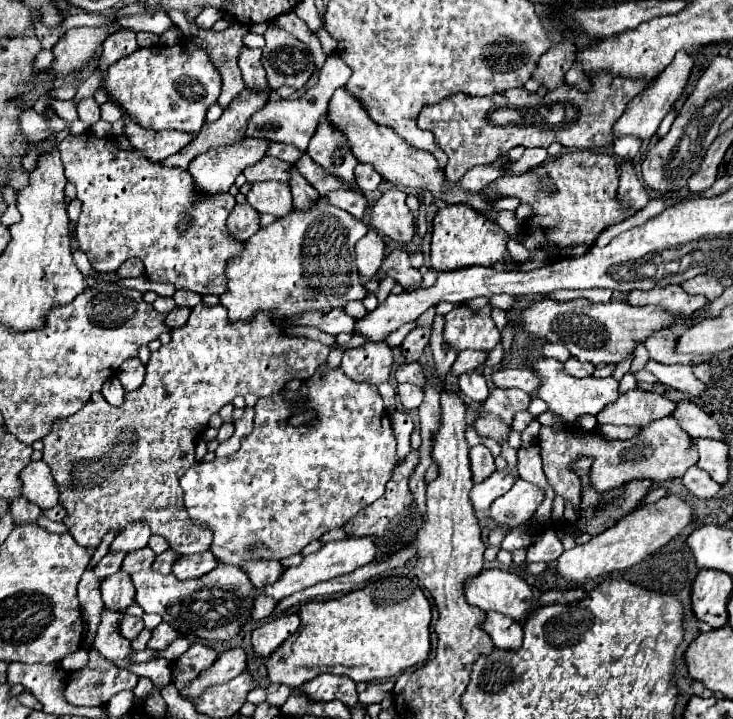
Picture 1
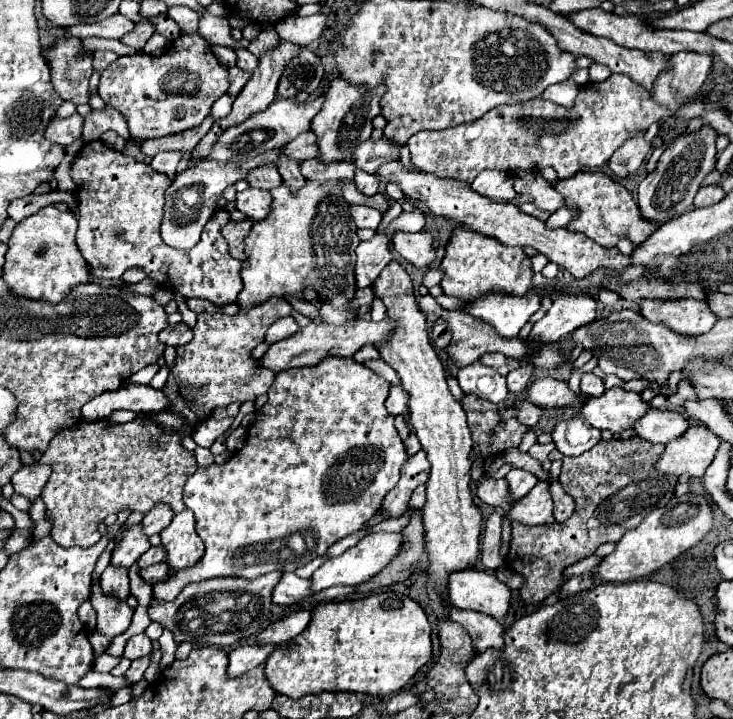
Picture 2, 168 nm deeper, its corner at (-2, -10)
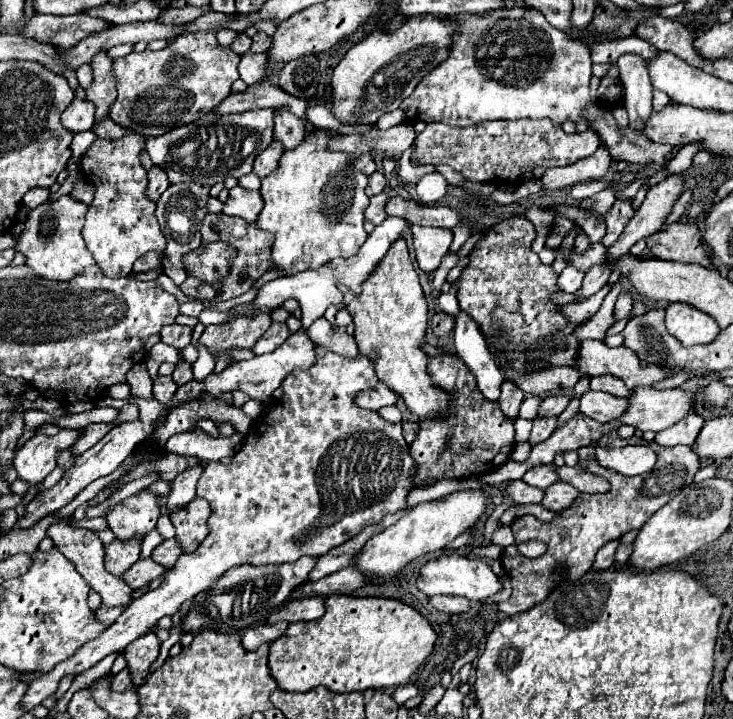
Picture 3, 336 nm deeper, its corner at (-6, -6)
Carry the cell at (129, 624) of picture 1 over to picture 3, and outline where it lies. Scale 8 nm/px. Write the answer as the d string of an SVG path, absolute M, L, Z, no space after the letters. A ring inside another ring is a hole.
M153 632L143 634L135 642L131 642L131 646L125 648L123 656L127 660L127 668L131 670L135 688L139 688L143 682L147 682L147 676L151 674L151 664L159 656L159 648L161 648L161 642Z

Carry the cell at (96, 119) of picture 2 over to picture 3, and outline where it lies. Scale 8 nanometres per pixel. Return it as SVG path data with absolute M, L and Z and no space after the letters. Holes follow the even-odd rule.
M101 50L99 54L95 54L91 68L93 68L93 82L85 90L85 94L87 94L87 100L91 100L97 108L95 120L103 120L103 118L107 118L107 110L117 96L115 74L111 72L113 58L107 56L107 50Z

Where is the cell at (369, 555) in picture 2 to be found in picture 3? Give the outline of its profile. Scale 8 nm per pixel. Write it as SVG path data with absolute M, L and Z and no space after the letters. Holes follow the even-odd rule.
M465 490L465 492L453 492L445 496L443 500L423 502L411 508L407 514L403 514L393 526L387 530L375 534L361 554L357 556L357 568L367 574L369 578L375 576L387 576L399 572L403 566L413 562L419 556L437 552L445 548L449 542L453 542L459 534L463 534L467 528L471 528L487 510L489 496L483 490Z

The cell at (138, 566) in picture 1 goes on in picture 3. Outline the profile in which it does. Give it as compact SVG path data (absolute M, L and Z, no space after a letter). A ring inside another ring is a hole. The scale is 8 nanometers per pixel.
M171 538L171 540L165 540L161 546L157 546L151 558L155 562L159 562L161 566L171 568L171 566L175 566L179 554L183 554L183 548L181 548L181 544L175 538Z

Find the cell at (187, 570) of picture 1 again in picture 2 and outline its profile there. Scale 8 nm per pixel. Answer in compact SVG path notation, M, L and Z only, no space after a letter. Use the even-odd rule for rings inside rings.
M191 510L175 514L173 522L161 532L161 544L167 552L167 566L171 570L183 570L199 562L205 546L195 532L195 516Z

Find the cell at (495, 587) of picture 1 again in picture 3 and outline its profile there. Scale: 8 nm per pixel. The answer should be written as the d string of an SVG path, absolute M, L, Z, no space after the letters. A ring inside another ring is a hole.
M449 554L449 556L431 558L429 562L425 562L421 566L417 588L427 596L445 594L445 596L463 596L463 598L469 598L473 602L483 602L485 598L497 594L501 590L501 584L485 562L471 560L471 558L465 558L459 554Z

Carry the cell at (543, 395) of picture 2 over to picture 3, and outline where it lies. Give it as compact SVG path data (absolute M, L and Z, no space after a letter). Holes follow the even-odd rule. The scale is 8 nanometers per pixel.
M589 390L581 396L581 414L589 416L601 424L621 418L621 414L625 414L627 406L629 406L627 398L617 398L607 392Z

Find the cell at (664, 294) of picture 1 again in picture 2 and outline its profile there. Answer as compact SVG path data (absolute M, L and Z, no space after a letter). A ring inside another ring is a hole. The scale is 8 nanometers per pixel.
M691 298L679 302L639 302L639 312L649 322L661 322L673 332L689 336L709 332L717 322L705 300Z

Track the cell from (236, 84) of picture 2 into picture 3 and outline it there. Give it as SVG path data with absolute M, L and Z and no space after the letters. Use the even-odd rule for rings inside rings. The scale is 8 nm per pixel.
M247 52L241 56L239 62L239 74L245 84L255 84L263 78L263 66L267 66L267 54L255 54Z

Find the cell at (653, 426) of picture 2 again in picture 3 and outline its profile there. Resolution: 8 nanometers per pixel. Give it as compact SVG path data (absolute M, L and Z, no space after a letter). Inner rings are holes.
M691 414L691 416L687 416L685 420L681 420L679 424L675 424L675 426L671 426L671 428L659 432L659 434L655 436L655 442L657 442L659 446L667 446L667 448L677 446L677 444L693 446L693 444L695 444L695 438L699 436L699 430L703 428L703 424L705 424L705 420L703 420L701 416Z

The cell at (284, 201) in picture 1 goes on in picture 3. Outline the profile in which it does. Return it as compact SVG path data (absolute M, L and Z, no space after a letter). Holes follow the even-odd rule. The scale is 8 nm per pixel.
M235 186L229 190L229 200L223 206L223 214L239 216L245 222L255 222L261 208L263 208L263 198L259 190L245 190L241 186Z

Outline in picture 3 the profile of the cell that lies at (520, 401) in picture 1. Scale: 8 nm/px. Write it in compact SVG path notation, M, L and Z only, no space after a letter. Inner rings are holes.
M555 394L555 396L547 396L541 406L539 406L539 416L559 416L567 404L569 404L569 396L565 394Z

